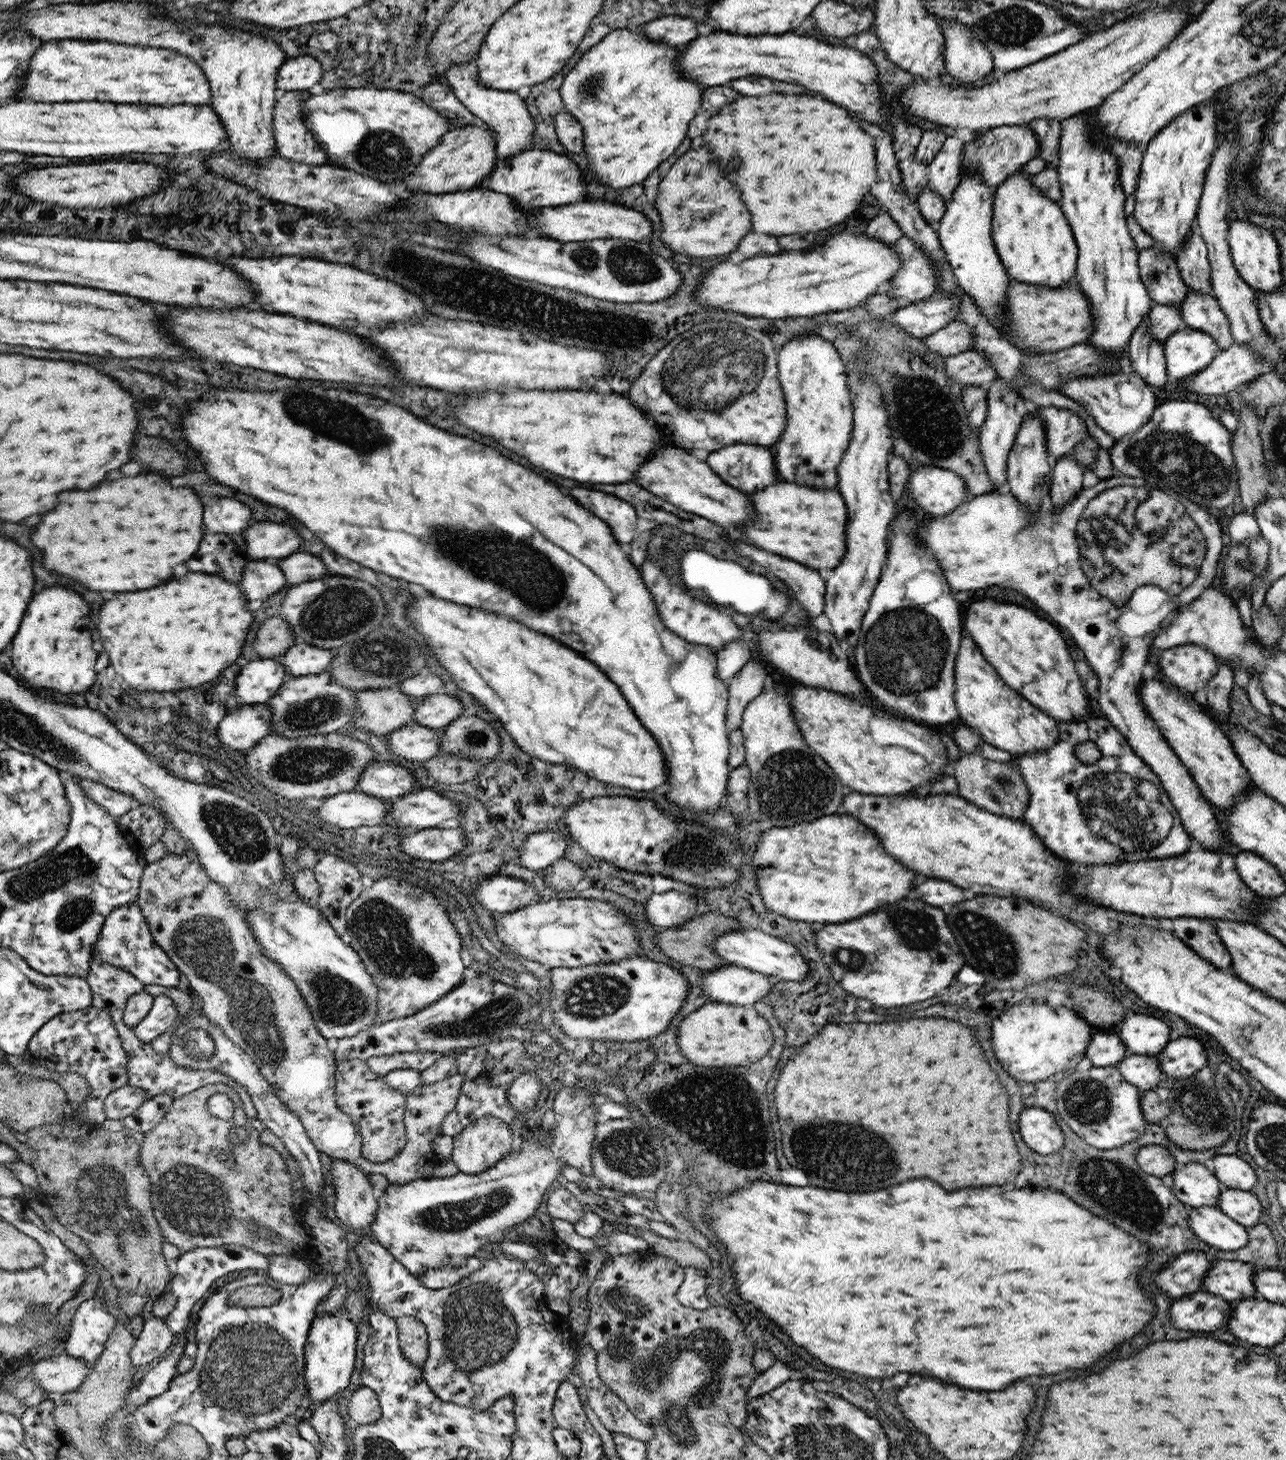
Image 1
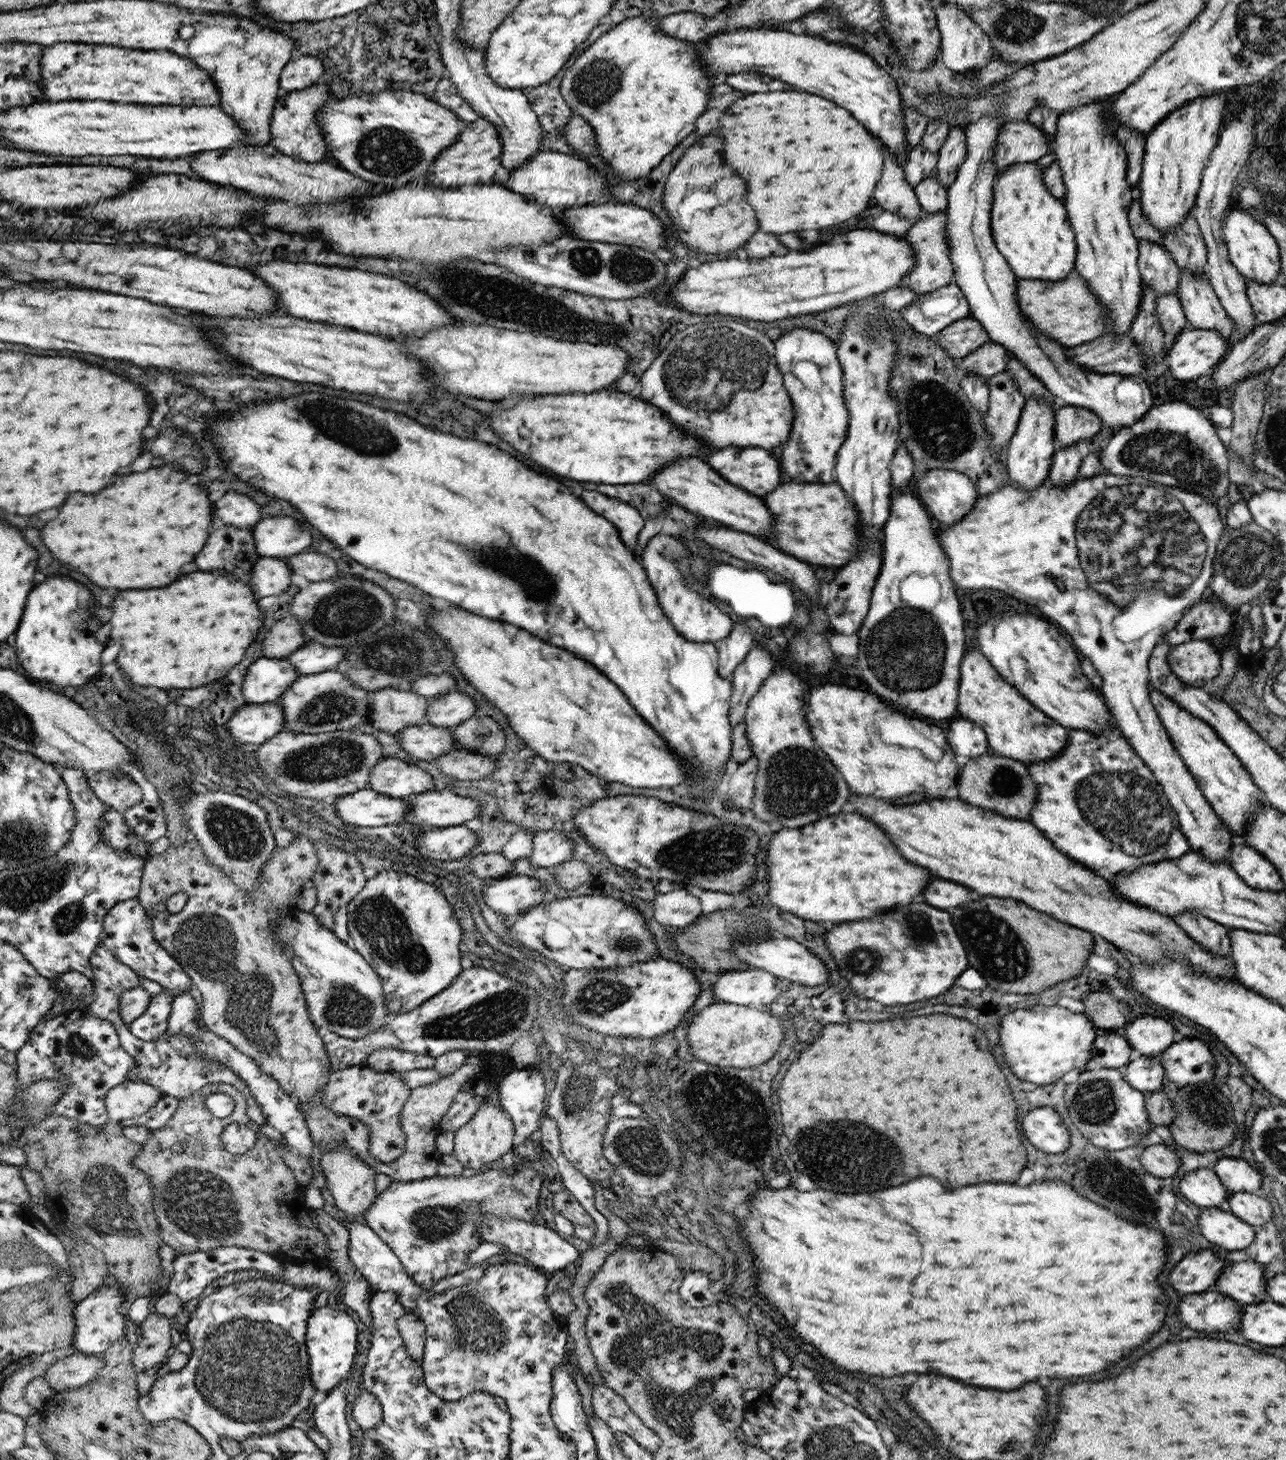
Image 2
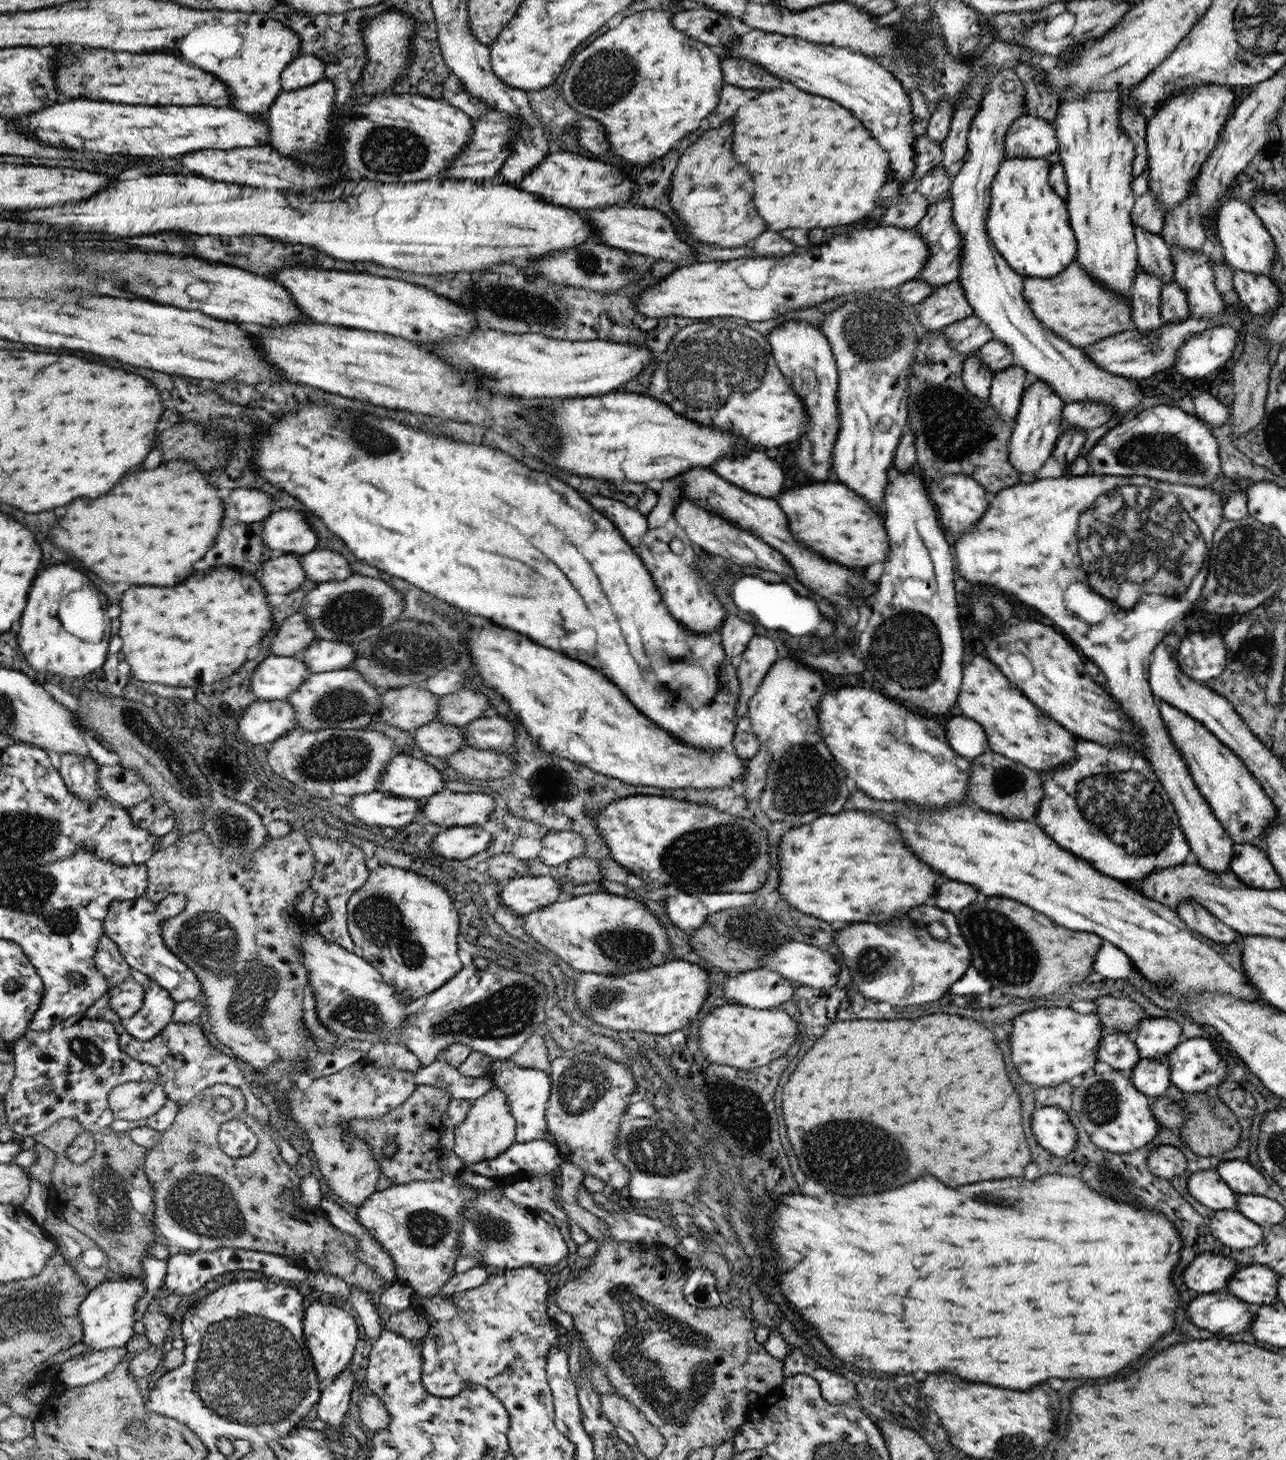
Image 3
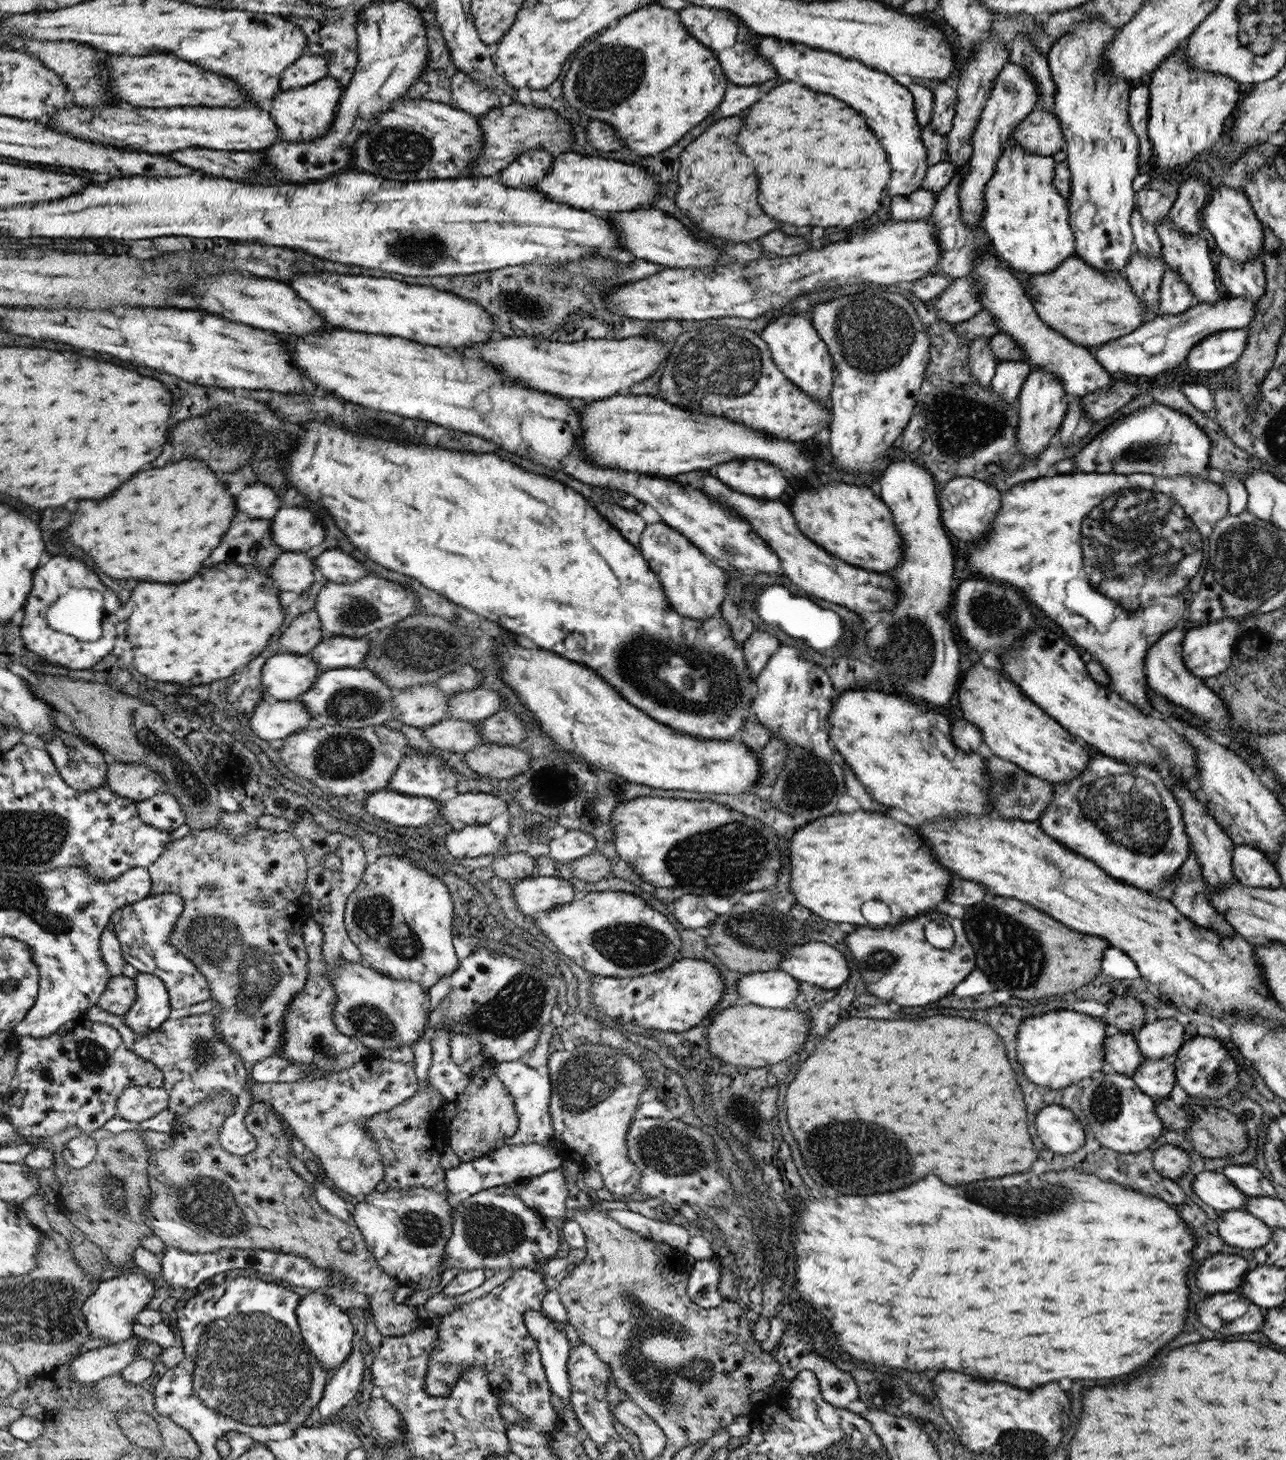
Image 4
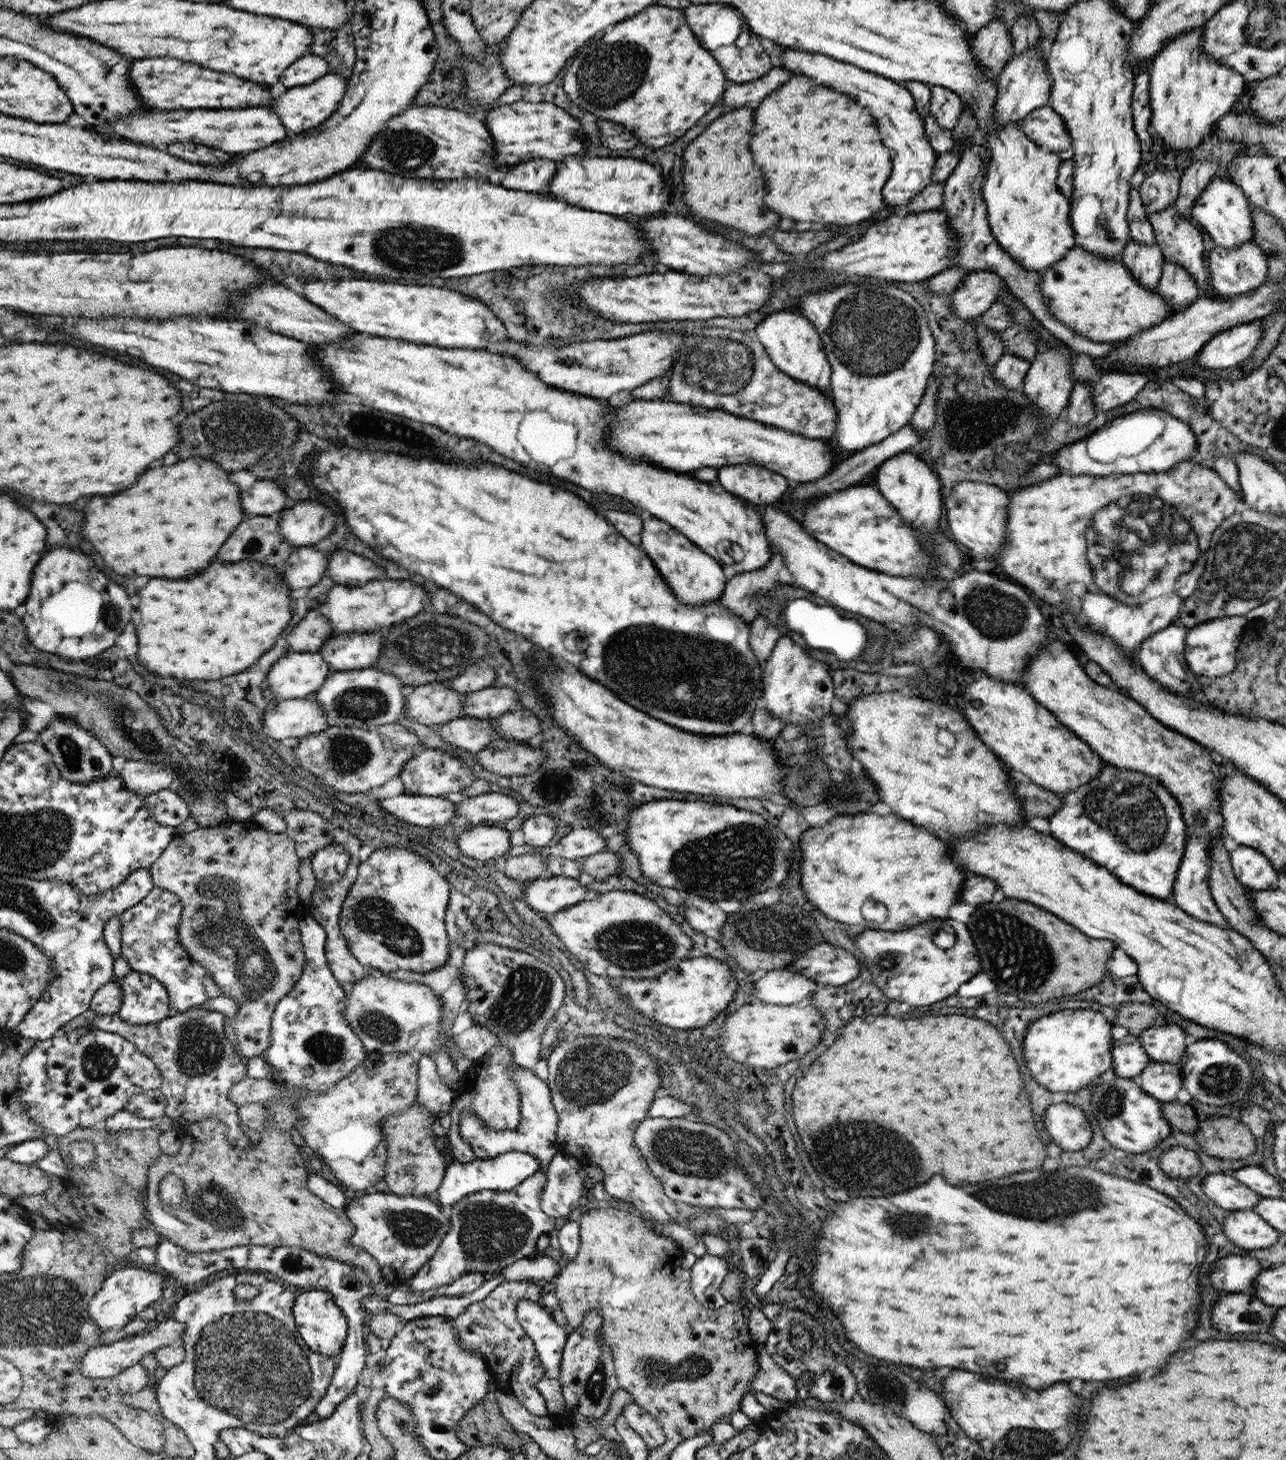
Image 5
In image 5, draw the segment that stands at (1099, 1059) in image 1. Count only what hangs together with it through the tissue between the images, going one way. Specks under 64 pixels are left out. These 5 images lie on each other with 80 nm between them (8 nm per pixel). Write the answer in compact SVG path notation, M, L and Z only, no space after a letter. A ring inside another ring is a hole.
M1126 1035L1120 1040L1113 1039L1112 1047L1114 1072L1118 1077L1134 1078L1151 1061L1137 1035Z

